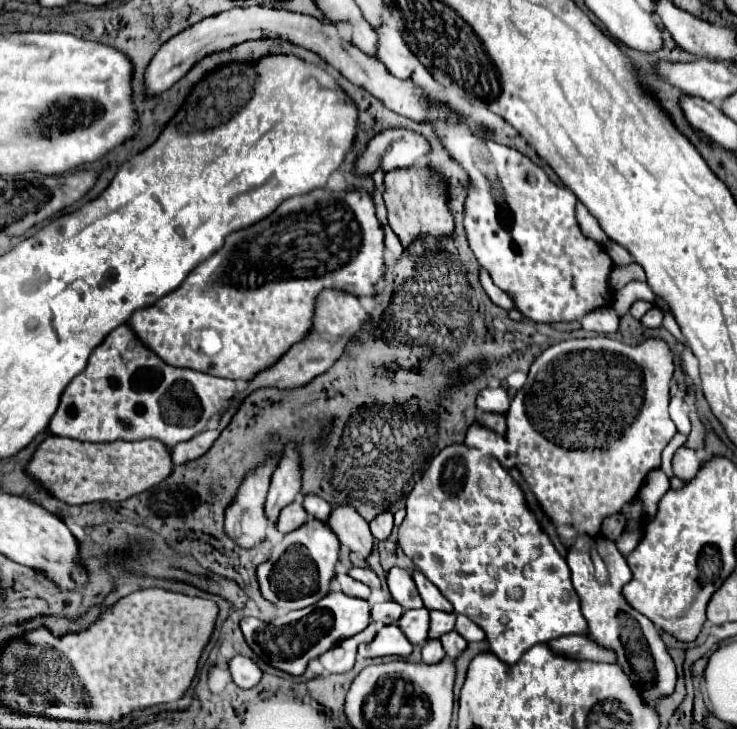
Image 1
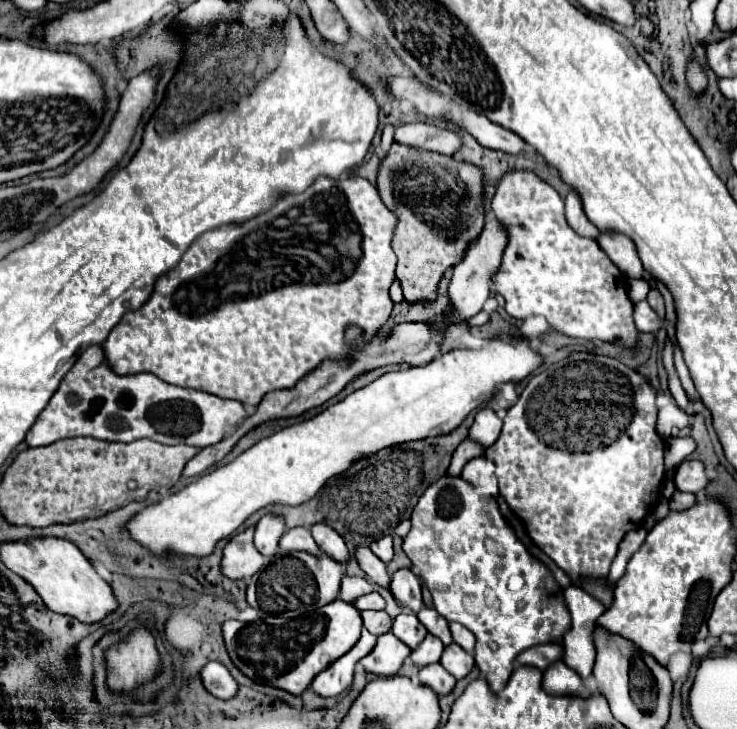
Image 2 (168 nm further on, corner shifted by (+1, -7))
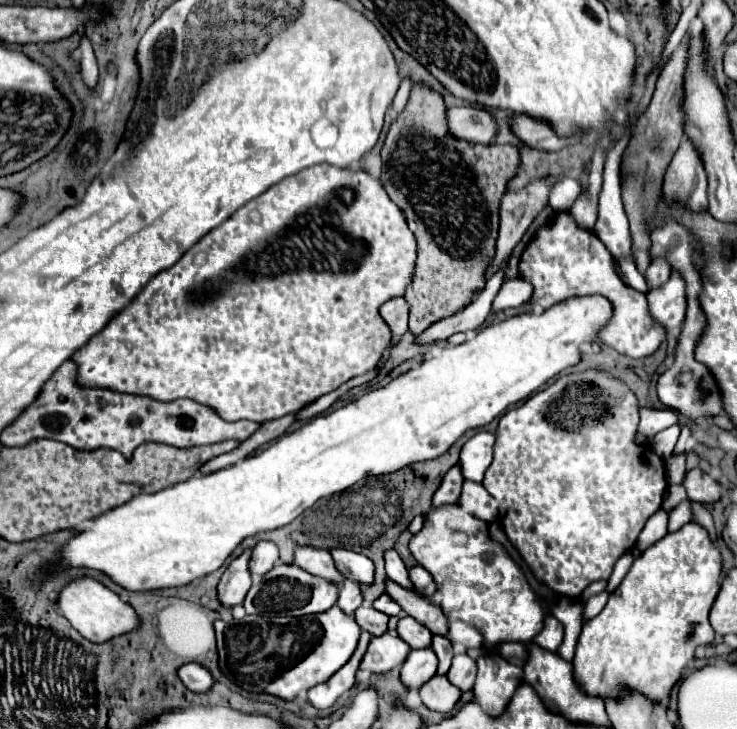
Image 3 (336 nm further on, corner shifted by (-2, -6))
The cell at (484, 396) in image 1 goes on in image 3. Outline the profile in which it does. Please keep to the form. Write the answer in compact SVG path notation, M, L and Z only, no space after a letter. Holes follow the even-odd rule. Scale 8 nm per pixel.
M481 430L465 442L465 446L461 450L461 458L459 458L465 480L473 480L473 482L483 480L483 474L493 460L495 440L497 440L495 430L491 430L491 432Z

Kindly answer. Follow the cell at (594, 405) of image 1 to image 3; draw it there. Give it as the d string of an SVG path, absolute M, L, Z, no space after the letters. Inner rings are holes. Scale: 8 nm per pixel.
M589 368L559 376L523 406L503 414L495 458L483 486L499 500L499 518L533 574L561 596L579 598L595 580L609 580L621 554L631 550L647 518L661 508L667 488L665 460L637 442L639 402L635 392L609 370Z

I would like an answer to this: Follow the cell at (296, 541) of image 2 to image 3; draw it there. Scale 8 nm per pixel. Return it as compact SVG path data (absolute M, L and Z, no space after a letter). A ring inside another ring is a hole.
M295 546L295 564L301 568L307 568L307 572L313 572L315 576L321 576L325 580L333 580L337 584L343 582L341 574L337 572L333 558L327 550L315 548L315 546Z

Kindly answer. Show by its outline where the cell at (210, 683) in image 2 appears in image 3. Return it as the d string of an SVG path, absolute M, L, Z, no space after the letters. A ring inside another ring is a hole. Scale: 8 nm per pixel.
M185 664L179 670L179 678L183 680L183 684L193 690L193 692L207 692L213 688L215 678L209 672L209 668L205 668L203 664Z

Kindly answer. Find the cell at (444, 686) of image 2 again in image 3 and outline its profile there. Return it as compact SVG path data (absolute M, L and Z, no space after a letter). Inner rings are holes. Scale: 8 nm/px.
M435 674L431 680L427 680L421 686L419 694L427 708L437 710L437 712L451 712L461 696L461 690L453 686L445 676Z

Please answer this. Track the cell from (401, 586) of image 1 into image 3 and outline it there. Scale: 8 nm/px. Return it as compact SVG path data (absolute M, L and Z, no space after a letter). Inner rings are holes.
M413 566L413 568L409 568L409 580L413 582L413 588L415 588L415 592L419 594L419 596L423 596L423 598L429 598L429 596L433 596L435 594L435 582L433 582L433 578L429 580L429 572L423 568L423 566Z

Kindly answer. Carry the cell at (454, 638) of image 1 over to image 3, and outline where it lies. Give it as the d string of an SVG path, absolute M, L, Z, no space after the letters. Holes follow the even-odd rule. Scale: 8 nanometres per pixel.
M459 652L453 656L453 664L447 672L449 682L453 682L457 688L471 690L475 684L475 674L477 674L477 664L473 662L471 656L467 656L465 652Z

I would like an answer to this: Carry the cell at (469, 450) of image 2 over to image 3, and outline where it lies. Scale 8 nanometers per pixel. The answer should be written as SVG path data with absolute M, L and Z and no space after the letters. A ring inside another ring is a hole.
M455 464L443 478L441 486L437 488L435 496L433 496L433 506L437 504L447 504L447 502L457 502L459 494L461 494L461 484L463 484L463 474L461 474L461 466Z

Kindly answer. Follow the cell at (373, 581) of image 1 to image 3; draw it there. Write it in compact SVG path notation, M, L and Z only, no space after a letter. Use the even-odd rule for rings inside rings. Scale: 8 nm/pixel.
M343 580L343 586L339 590L339 600L337 606L341 606L343 612L353 614L357 606L361 606L363 602L363 594L361 594L361 586L353 584L353 580Z

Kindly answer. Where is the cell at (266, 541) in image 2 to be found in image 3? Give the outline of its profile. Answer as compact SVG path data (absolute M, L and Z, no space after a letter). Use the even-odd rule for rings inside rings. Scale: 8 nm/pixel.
M259 540L257 546L253 548L253 556L251 556L251 572L253 574L265 574L269 572L269 568L273 568L273 564L279 560L279 548L275 542L271 540Z

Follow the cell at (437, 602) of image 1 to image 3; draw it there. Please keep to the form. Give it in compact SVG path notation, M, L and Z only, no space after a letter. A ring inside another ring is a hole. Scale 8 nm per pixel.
M433 634L431 648L437 652L437 658L439 658L437 674L445 674L449 670L449 666L451 666L451 658L453 658L453 644L451 644L451 640L445 638L445 636Z

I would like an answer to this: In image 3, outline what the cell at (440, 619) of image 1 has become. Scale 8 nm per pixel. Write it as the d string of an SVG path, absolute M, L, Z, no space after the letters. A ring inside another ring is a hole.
M421 648L411 650L403 668L401 668L401 680L407 688L419 688L429 680L429 676L437 674L437 656L433 648Z

